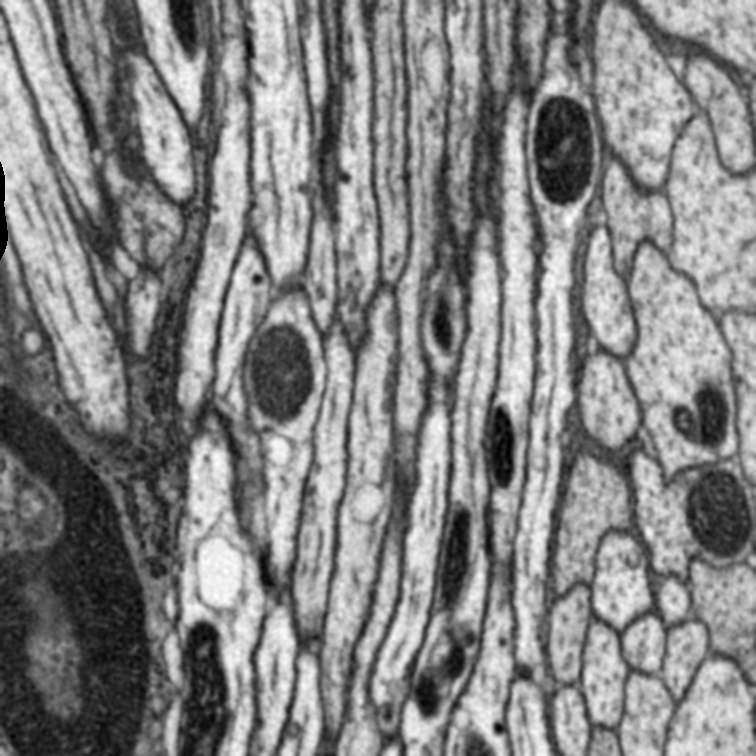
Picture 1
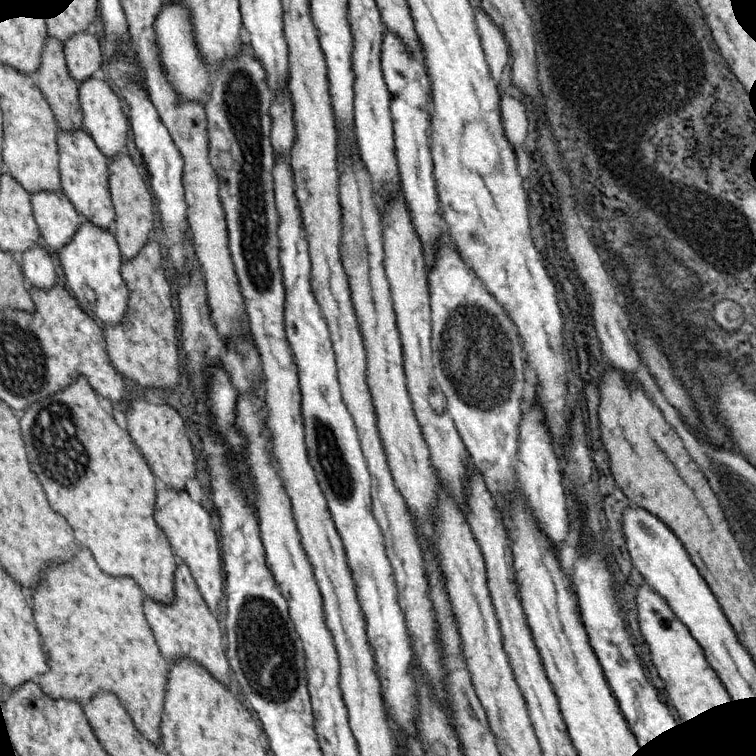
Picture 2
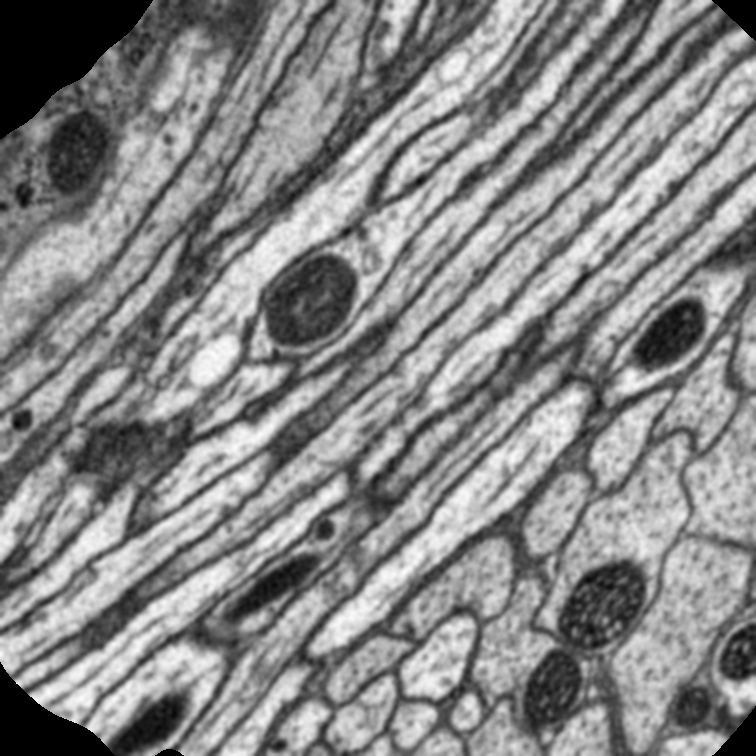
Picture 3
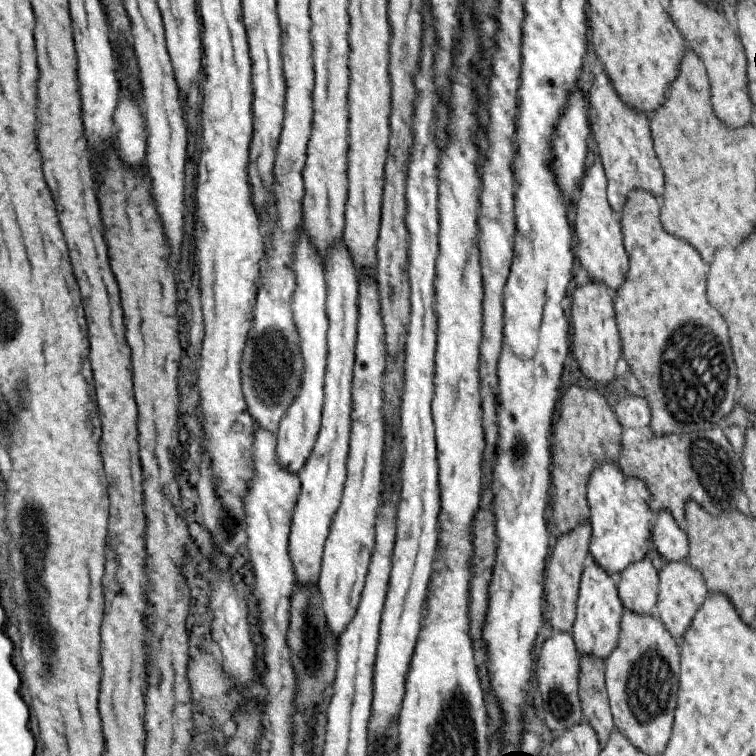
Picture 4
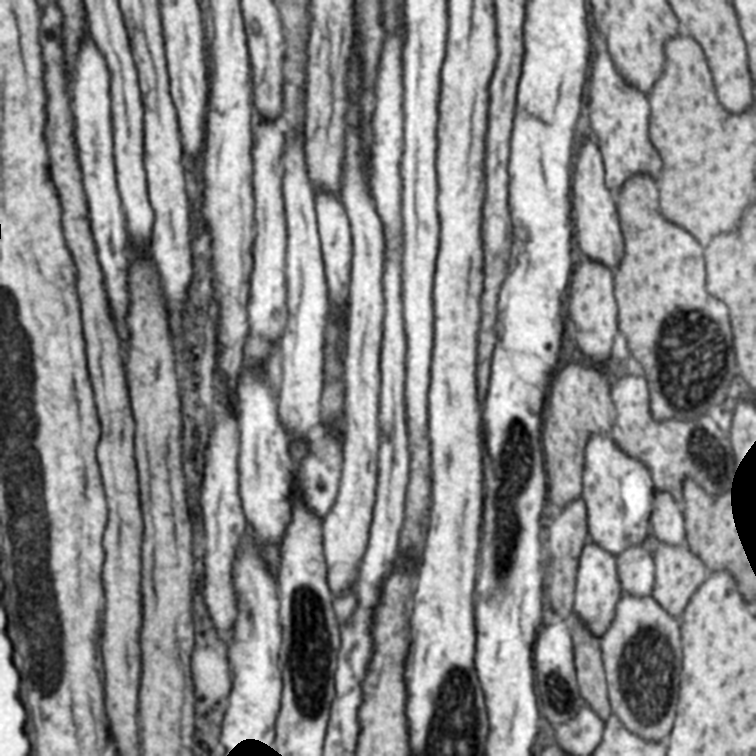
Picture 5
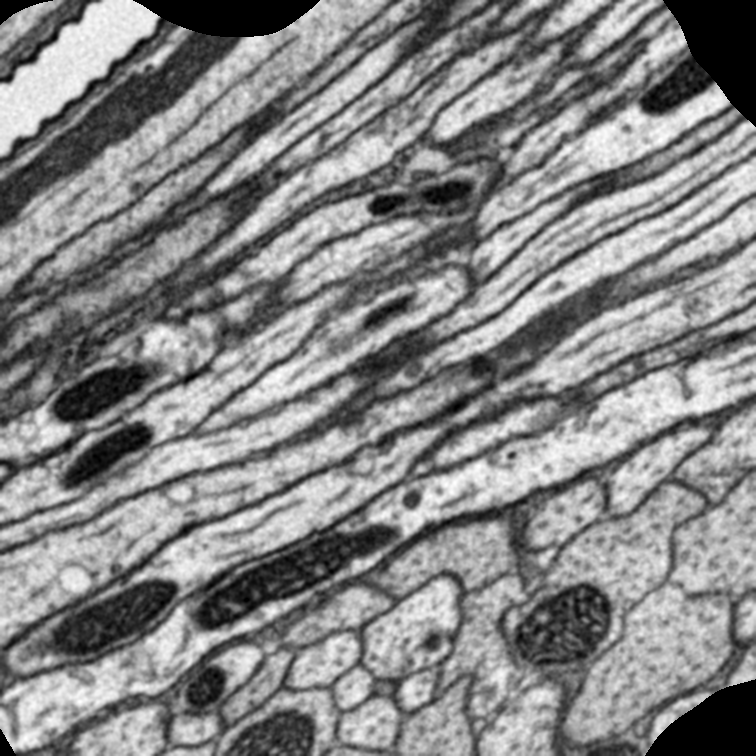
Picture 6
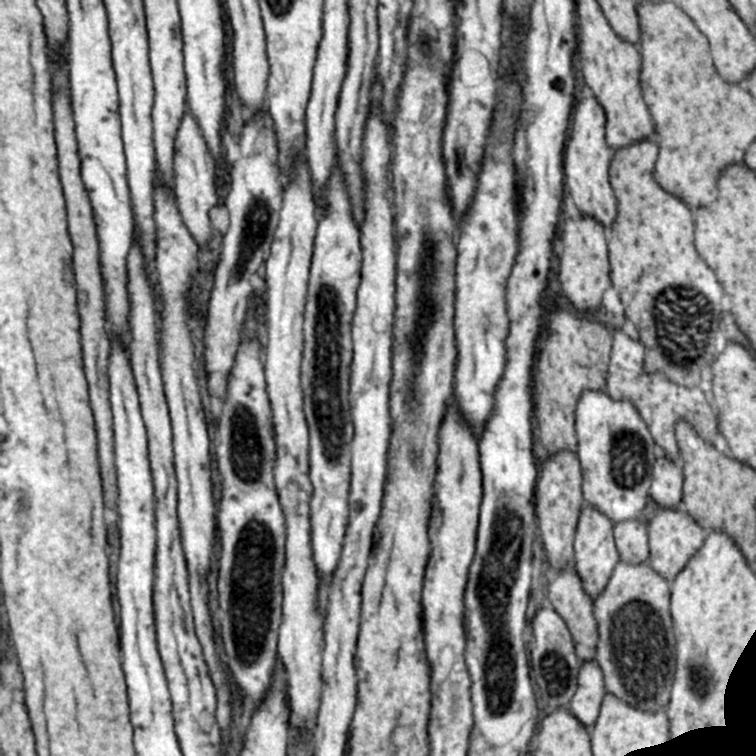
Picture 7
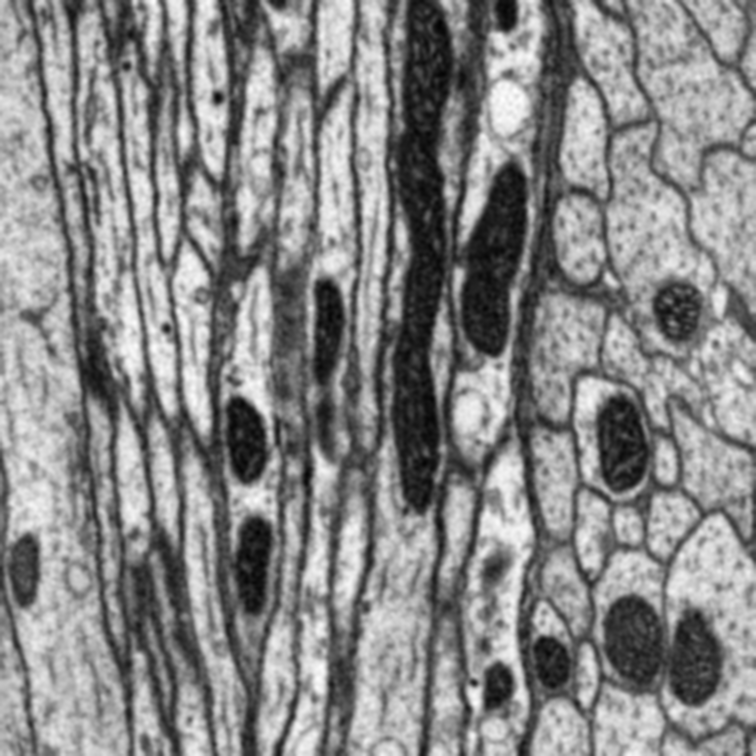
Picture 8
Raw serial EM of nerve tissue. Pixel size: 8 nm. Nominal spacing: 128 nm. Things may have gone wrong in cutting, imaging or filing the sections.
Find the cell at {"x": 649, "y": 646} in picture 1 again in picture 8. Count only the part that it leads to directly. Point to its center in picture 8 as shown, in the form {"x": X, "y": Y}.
{"x": 628, "y": 526}

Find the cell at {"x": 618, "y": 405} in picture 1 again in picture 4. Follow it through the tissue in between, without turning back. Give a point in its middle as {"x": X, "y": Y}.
{"x": 597, "y": 346}

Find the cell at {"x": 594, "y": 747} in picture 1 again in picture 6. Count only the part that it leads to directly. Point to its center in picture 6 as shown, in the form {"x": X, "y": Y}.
{"x": 269, "y": 677}

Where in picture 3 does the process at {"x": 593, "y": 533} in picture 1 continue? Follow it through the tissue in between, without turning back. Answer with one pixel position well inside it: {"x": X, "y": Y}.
{"x": 481, "y": 580}

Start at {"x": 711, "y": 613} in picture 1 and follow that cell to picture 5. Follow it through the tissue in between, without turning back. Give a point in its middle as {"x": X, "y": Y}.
{"x": 723, "y": 531}

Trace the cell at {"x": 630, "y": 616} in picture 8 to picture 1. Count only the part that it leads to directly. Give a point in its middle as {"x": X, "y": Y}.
{"x": 648, "y": 707}

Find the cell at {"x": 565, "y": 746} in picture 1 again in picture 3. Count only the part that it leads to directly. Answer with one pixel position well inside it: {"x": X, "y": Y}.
{"x": 300, "y": 730}

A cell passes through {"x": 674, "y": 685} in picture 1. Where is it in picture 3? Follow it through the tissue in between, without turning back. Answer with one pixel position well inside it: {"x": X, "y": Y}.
{"x": 440, "y": 755}

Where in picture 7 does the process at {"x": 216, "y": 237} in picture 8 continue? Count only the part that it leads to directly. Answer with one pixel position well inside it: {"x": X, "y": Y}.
{"x": 193, "y": 190}

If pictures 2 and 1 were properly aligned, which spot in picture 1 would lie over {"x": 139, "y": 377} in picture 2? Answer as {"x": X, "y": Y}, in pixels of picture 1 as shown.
{"x": 607, "y": 447}

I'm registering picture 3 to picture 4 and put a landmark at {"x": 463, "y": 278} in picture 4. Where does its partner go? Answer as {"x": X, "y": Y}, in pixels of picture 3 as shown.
{"x": 508, "y": 364}

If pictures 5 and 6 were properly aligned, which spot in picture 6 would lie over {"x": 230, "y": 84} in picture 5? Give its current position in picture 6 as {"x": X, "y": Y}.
{"x": 557, "y": 102}

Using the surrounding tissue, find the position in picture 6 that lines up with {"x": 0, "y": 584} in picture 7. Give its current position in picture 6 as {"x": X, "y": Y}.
{"x": 9, "y": 156}

